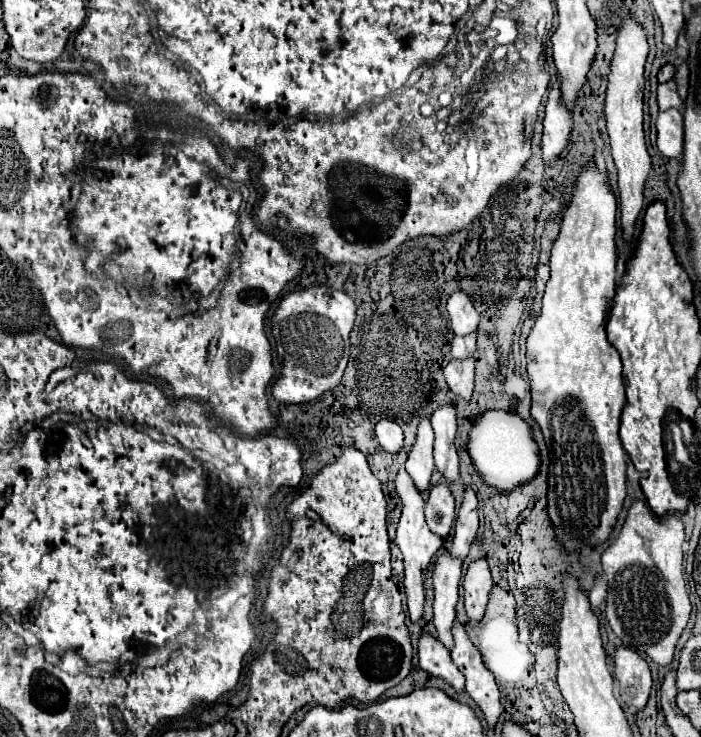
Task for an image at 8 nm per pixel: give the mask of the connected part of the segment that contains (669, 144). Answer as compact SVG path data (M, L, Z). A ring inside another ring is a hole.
M676 108L658 112L656 130L658 130L658 150L668 158L680 158L684 146L684 124L682 112Z

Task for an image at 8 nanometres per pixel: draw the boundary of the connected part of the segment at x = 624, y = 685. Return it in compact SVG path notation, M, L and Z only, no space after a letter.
M618 648L614 656L614 676L620 680L620 696L628 706L642 710L648 702L652 676L646 660L642 660L634 650Z

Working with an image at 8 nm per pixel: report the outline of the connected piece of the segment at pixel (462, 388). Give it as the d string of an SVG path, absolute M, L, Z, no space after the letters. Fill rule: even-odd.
M474 358L450 360L444 368L444 378L454 394L470 400L474 388Z

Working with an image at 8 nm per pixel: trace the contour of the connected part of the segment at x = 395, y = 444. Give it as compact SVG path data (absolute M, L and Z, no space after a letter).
M380 420L376 424L376 438L380 446L390 454L398 454L404 448L402 428L394 420Z

